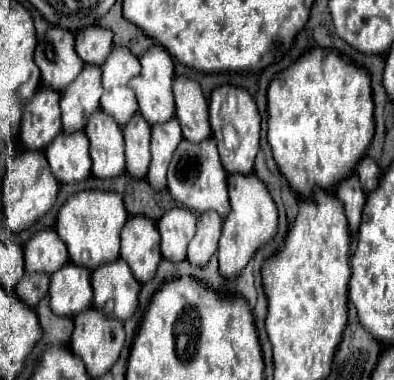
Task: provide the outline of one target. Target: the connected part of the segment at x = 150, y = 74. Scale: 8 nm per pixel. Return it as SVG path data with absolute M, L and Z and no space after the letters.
M153 45L141 57L141 73L133 81L139 113L153 125L165 123L175 115L175 103L171 93L173 61L161 45Z

